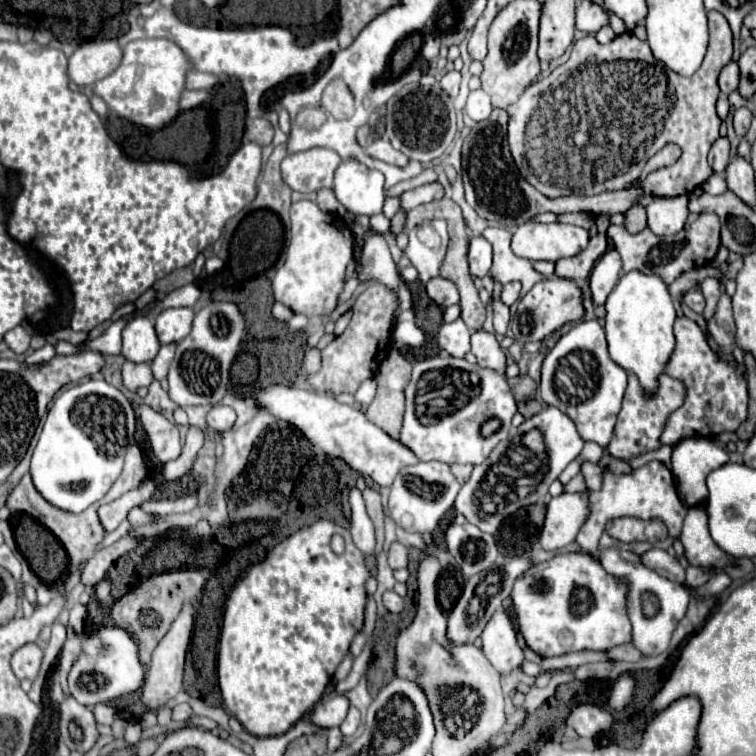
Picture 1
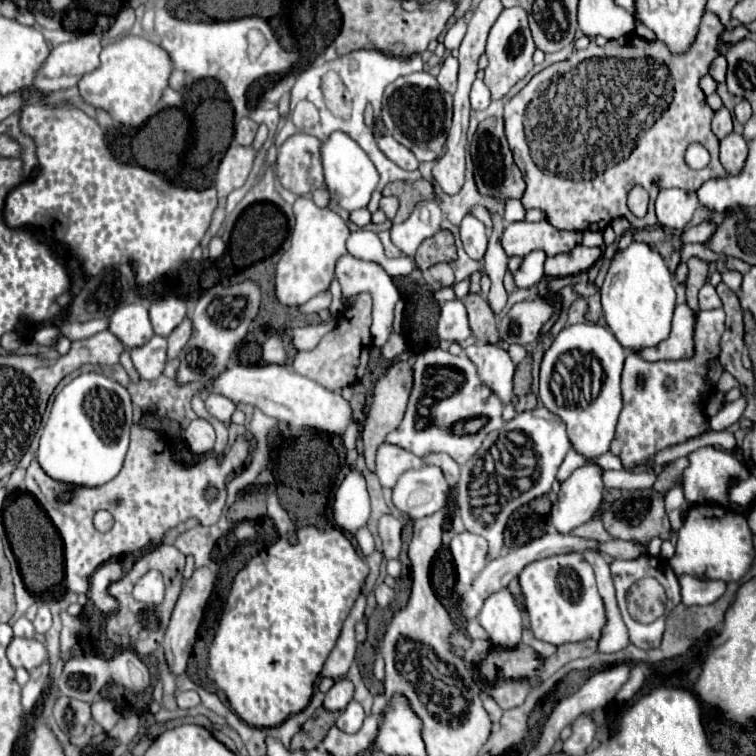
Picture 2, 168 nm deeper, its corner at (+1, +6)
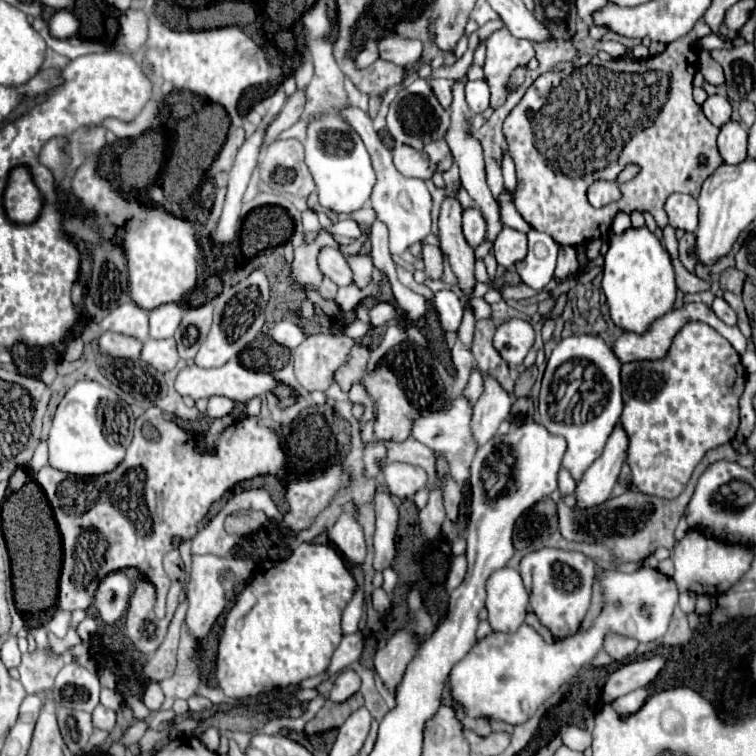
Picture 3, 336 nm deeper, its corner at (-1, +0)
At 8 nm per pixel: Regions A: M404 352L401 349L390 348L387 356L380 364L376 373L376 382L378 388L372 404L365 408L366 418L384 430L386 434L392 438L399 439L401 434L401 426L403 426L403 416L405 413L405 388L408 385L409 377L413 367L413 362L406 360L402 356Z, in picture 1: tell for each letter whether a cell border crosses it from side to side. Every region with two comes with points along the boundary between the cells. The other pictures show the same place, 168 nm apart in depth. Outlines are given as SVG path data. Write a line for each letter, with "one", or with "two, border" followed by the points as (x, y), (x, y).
A: one

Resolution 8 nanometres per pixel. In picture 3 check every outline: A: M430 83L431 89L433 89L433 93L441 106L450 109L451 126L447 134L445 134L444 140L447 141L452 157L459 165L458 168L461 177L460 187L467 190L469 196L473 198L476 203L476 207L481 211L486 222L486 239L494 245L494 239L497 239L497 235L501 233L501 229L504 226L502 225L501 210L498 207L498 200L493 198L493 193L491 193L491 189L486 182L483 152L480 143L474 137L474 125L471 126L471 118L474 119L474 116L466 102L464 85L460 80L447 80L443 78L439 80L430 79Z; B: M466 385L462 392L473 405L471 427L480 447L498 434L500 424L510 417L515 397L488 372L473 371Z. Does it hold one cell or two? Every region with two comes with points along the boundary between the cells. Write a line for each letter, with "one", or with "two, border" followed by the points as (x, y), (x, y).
A: two, border (456, 80), (452, 86), (450, 108)
B: two, border (481, 372), (482, 392), (473, 405)

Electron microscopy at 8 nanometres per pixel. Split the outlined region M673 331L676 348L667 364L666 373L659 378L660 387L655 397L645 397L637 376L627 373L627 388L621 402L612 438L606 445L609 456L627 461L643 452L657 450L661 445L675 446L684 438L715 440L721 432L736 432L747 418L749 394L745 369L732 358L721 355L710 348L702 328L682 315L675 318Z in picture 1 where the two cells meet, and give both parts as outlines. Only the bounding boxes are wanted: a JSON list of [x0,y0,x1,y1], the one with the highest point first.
[[660,315,749,446],[606,373,685,461]]

